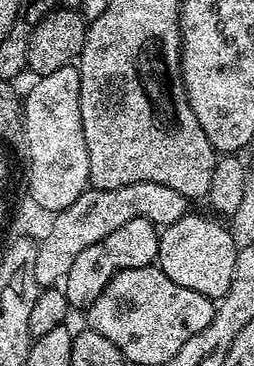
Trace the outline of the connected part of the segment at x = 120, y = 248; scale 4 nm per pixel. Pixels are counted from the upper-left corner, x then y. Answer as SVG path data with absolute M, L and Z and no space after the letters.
M140 217L131 219L131 223L123 223L123 227L111 231L107 239L99 239L99 243L91 243L91 247L83 247L83 251L75 255L75 263L71 263L71 271L67 271L63 282L70 306L74 310L88 310L89 306L95 303L95 299L99 299L105 284L116 273L154 264L157 260L160 238L158 226Z

